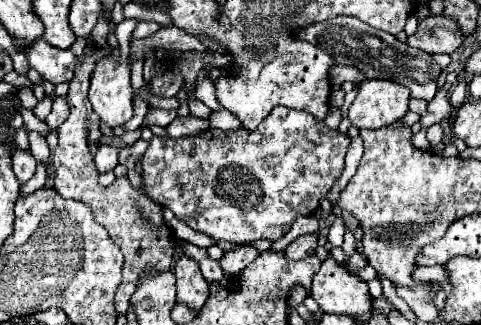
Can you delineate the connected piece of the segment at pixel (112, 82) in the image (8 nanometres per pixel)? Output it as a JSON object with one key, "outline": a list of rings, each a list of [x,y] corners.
{"outline":[[[125,19],[116,26],[115,35],[121,47],[120,58],[112,58],[106,56],[104,60],[100,60],[92,72],[92,80],[90,80],[90,104],[94,108],[94,112],[98,114],[100,122],[104,122],[110,128],[122,126],[132,118],[132,86],[130,86],[130,64],[128,63],[128,55],[130,49],[130,36],[136,26],[136,19]]]}

